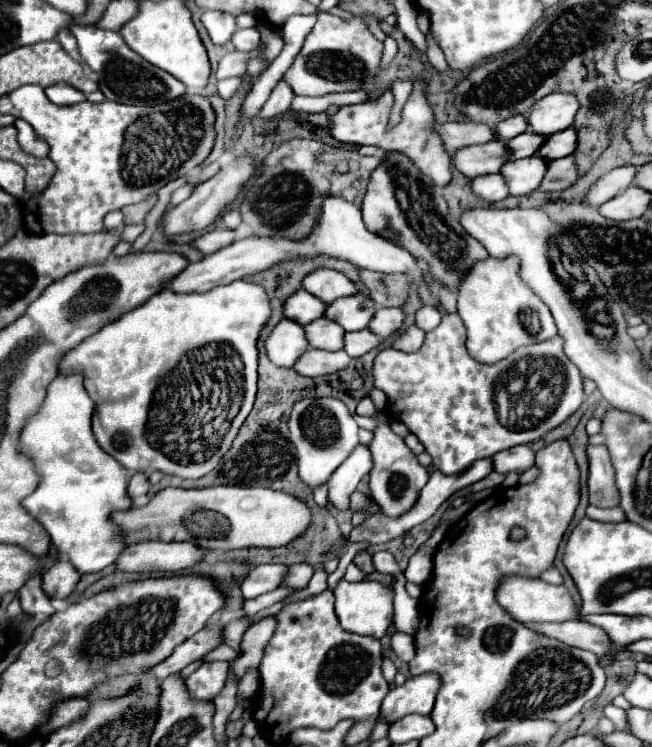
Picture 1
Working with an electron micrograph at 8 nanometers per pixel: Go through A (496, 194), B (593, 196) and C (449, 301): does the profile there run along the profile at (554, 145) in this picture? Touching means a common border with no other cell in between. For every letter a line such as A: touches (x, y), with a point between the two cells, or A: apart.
A: apart
B: apart
C: apart

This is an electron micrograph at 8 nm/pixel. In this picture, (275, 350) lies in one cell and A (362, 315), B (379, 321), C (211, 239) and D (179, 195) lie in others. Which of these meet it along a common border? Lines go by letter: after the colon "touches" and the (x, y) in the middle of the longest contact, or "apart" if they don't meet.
A: apart
B: apart
C: apart
D: apart

